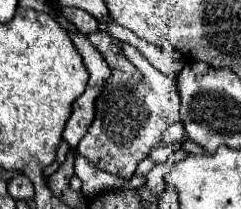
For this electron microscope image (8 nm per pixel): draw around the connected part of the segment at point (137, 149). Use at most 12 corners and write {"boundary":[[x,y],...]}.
{"boundary":[[106,31],[88,35],[112,75],[76,151],[128,181],[168,113]]}

